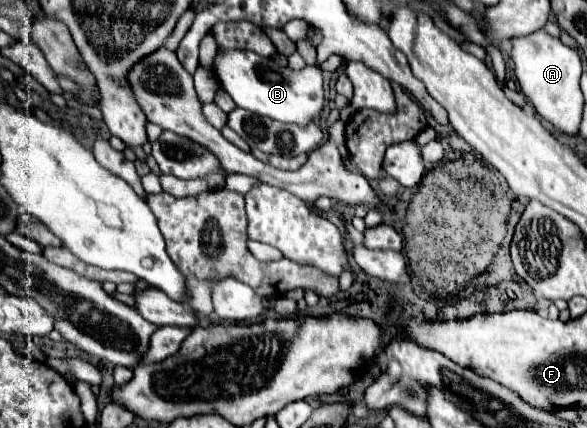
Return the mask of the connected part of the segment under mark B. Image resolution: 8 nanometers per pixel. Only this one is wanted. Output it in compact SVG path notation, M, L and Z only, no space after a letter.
M219 51L213 61L213 71L221 83L221 89L231 95L237 107L249 109L263 117L305 127L319 119L323 111L325 81L319 67L303 67L297 71L289 65L275 63L273 59L259 57L253 51Z

